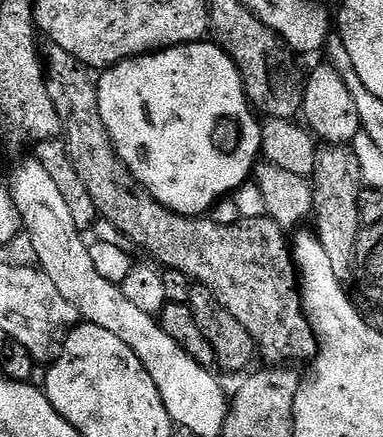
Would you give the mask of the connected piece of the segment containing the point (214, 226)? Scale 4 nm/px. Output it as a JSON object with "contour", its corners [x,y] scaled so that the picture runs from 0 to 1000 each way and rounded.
{"contour":[[[136,98],[120,101],[120,112],[115,105],[112,112],[112,160],[115,160],[115,183],[117,197],[123,199],[123,217],[133,217],[133,236],[144,236],[144,254],[154,254],[154,263],[164,270],[164,320],[172,332],[180,334],[180,362],[185,364],[185,373],[196,373],[196,391],[206,391],[206,410],[217,410],[217,428],[227,428],[227,437],[238,444],[238,458],[248,462],[248,474],[253,476],[253,485],[258,490],[261,503],[277,506],[279,510],[290,510],[300,517],[311,529],[321,529],[321,538],[332,538],[332,547],[350,561],[360,561],[368,570],[381,570],[384,577],[392,579],[394,586],[402,588],[397,595],[407,600],[413,609],[433,606],[441,616],[454,616],[462,625],[475,625],[483,634],[496,634],[496,645],[512,648],[517,652],[527,652],[530,657],[540,657],[548,666],[561,675],[561,684],[572,684],[572,693],[590,707],[593,712],[603,712],[603,721],[614,721],[614,730],[624,730],[624,739],[634,739],[634,748],[645,748],[645,767],[655,767],[655,776],[661,778],[668,805],[674,810],[681,808],[687,815],[695,817],[700,833],[713,840],[744,840],[752,838],[757,831],[775,831],[765,826],[796,826],[794,831],[815,828],[817,819],[828,812],[828,783],[830,776],[822,764],[817,764],[817,751],[812,748],[812,739],[807,737],[807,723],[796,716],[796,700],[786,693],[786,664],[781,659],[781,618],[765,595],[765,581],[760,577],[760,551],[757,545],[749,540],[747,526],[739,526],[728,519],[728,510],[718,510],[710,501],[702,499],[700,492],[687,494],[681,499],[655,499],[650,503],[624,503],[611,510],[608,517],[572,517],[569,510],[551,506],[548,501],[527,501],[525,497],[480,497],[478,492],[467,492],[465,487],[452,487],[441,481],[439,474],[431,469],[418,469],[405,453],[399,453],[392,442],[379,435],[373,426],[368,426],[358,412],[352,410],[352,400],[342,400],[342,391],[332,382],[332,373],[321,373],[321,364],[308,355],[305,341],[295,334],[295,320],[290,318],[290,309],[279,300],[279,291],[269,281],[269,263],[258,263],[258,217],[253,215],[253,188],[256,178],[248,174],[245,160],[219,151],[211,142],[196,135],[196,126],[180,124],[178,117],[164,117],[164,108],[154,108],[151,103],[141,103]]]}

